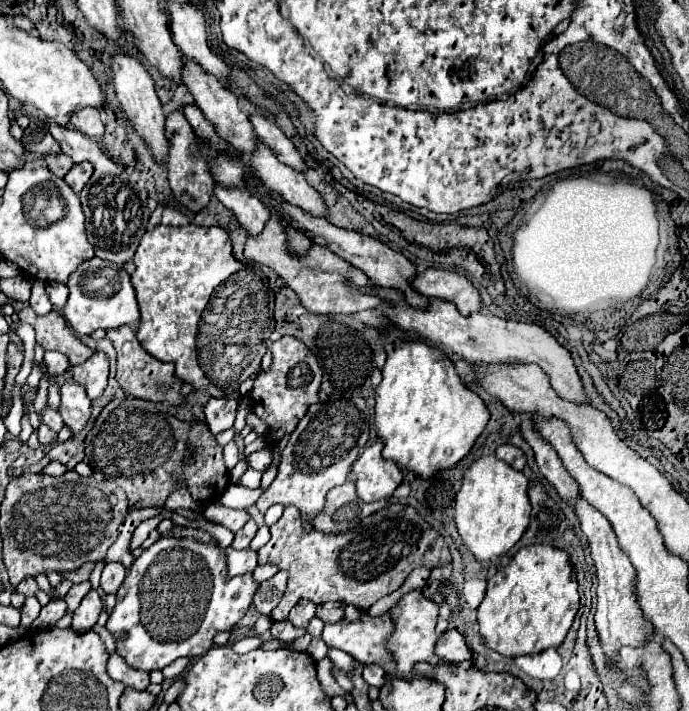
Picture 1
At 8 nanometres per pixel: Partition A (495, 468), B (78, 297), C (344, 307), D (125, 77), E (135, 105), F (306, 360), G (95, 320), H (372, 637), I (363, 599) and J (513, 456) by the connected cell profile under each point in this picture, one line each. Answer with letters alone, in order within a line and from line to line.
A
B G
C
D E
F
H
I
J

